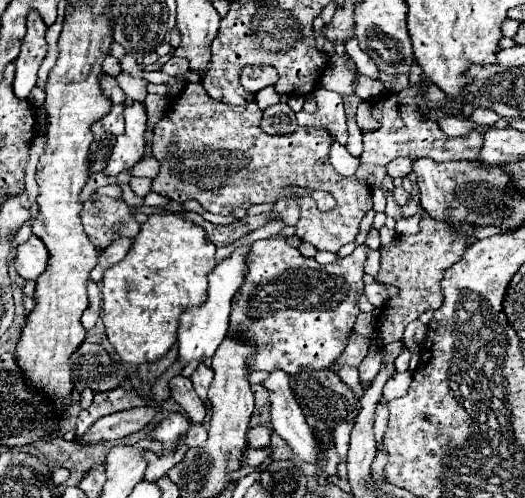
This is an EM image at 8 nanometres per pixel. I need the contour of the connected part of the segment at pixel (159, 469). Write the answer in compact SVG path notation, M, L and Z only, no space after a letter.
M182 436L182 438L178 438L178 446L174 446L174 450L170 450L170 452L168 452L166 456L162 456L162 458L158 458L158 456L152 454L152 452L148 452L148 456L146 456L148 468L146 468L144 480L146 480L146 482L156 482L156 480L162 478L164 474L168 474L168 470L170 470L176 462L180 462L180 460L184 458L186 450L188 450L188 446L186 446L186 436Z

